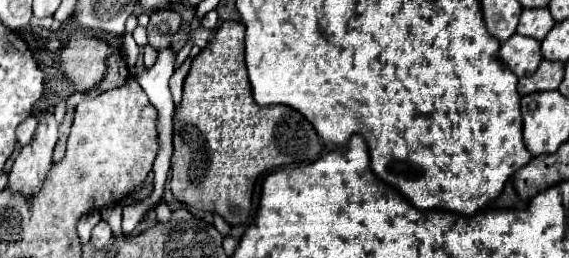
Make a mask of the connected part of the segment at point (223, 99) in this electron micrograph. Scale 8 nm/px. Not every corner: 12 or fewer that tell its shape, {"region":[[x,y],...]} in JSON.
{"region":[[219,25],[175,109],[171,191],[243,225],[255,179],[321,153],[261,107],[245,27]]}

